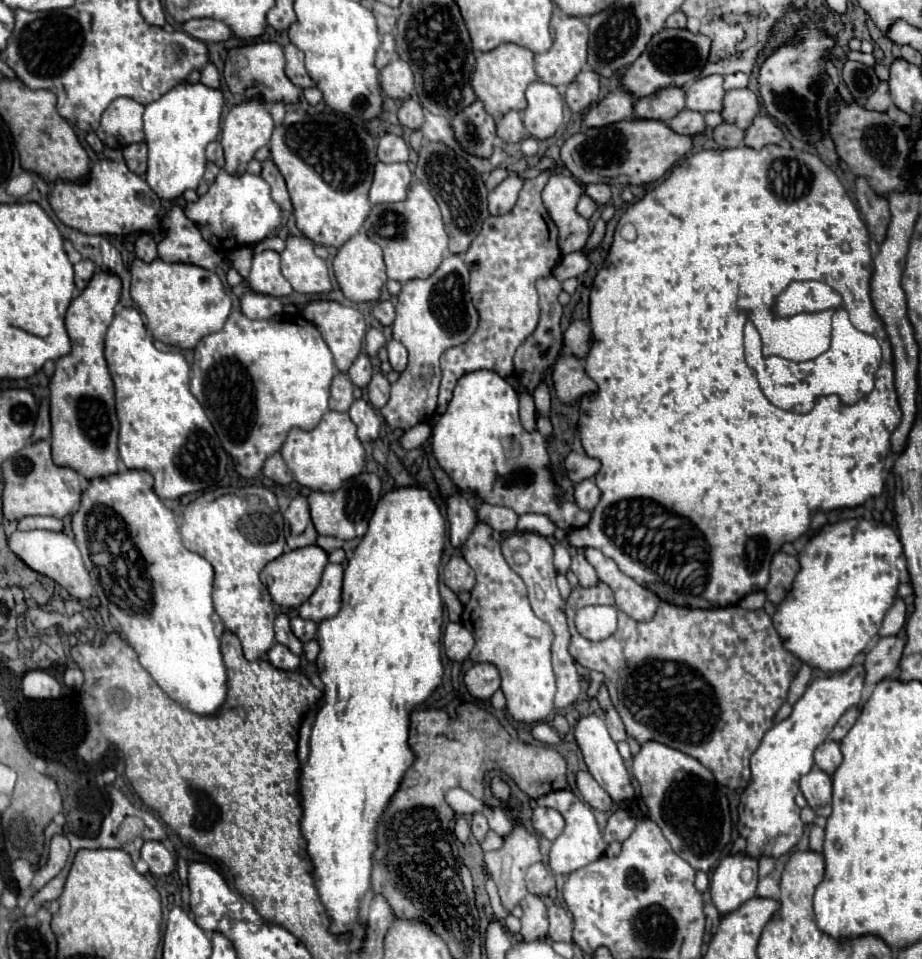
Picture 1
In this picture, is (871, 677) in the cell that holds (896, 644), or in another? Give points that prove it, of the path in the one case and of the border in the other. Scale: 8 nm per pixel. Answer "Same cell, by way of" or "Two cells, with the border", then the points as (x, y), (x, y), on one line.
Same cell, by way of (884, 667)

